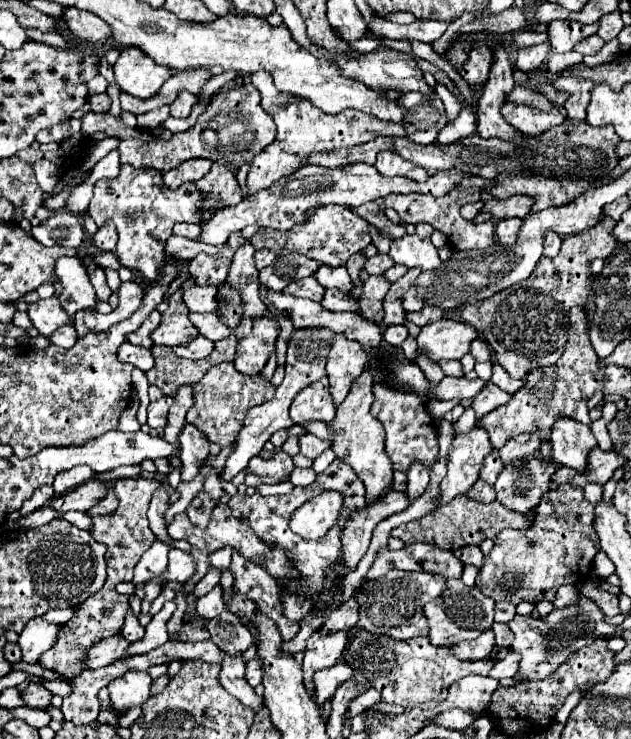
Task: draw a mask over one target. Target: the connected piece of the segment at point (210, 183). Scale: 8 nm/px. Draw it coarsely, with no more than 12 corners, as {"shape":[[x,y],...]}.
{"shape":[[214,163],[196,181],[202,211],[236,205],[244,197],[236,173]]}

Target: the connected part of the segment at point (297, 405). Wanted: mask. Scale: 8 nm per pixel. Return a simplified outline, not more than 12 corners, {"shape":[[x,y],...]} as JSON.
{"shape":[[328,377],[302,389],[290,405],[294,423],[332,421]]}

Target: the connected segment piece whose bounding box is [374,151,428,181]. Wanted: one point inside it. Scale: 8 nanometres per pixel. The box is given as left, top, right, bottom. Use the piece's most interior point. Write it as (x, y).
(388, 163)

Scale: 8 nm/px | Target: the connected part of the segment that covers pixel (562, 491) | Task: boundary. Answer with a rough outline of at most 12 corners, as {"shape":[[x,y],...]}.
{"shape":[[544,493],[528,529],[504,529],[476,587],[514,605],[588,581],[594,505]]}

